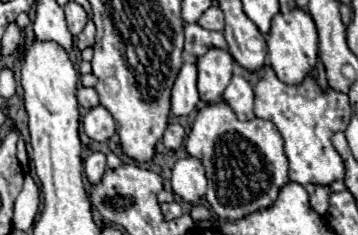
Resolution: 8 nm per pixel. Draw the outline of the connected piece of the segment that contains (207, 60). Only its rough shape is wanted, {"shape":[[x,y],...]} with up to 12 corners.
{"shape":[[224,48],[196,58],[200,100],[222,98],[234,58]]}

